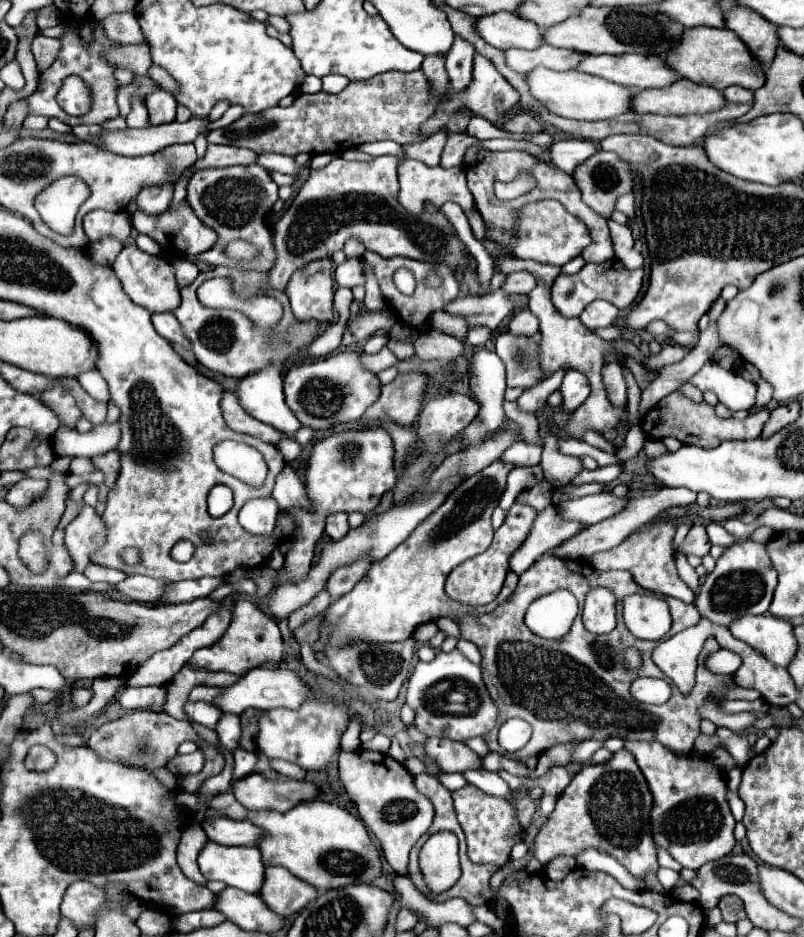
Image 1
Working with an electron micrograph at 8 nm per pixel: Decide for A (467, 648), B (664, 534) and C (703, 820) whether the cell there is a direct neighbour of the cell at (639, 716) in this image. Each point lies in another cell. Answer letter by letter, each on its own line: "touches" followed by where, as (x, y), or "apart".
A: touches (476, 645)
B: touches (619, 569)
C: touches (661, 744)

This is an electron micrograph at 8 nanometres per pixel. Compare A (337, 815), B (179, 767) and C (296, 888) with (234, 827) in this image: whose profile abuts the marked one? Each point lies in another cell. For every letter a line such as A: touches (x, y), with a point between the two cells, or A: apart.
A: touches (260, 827)
B: apart
C: apart

